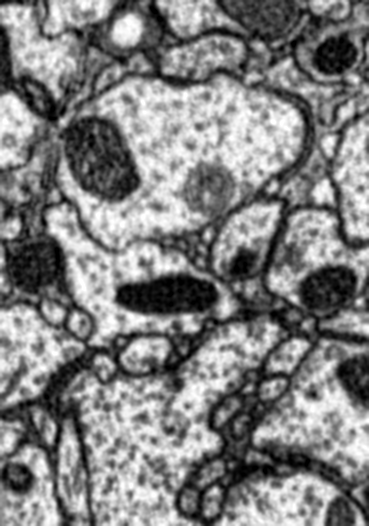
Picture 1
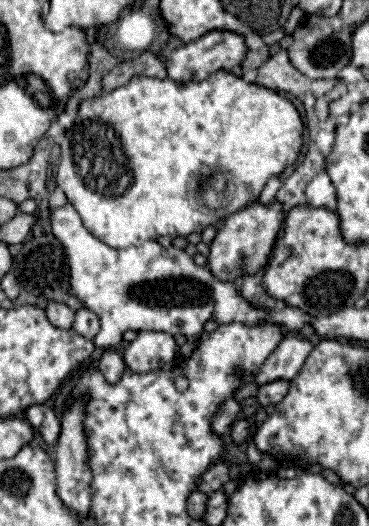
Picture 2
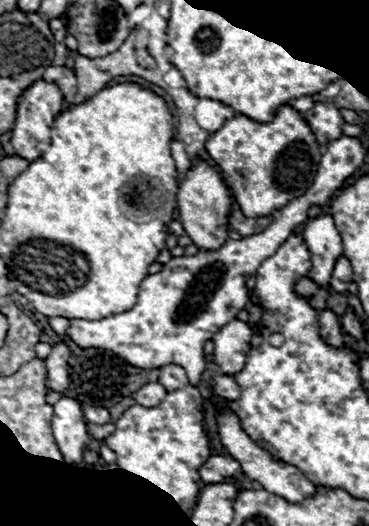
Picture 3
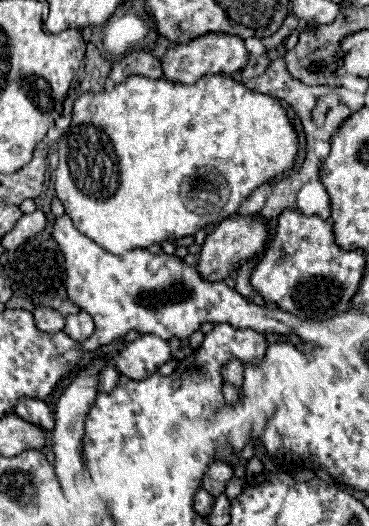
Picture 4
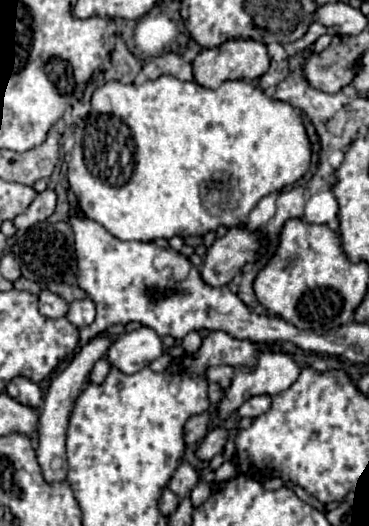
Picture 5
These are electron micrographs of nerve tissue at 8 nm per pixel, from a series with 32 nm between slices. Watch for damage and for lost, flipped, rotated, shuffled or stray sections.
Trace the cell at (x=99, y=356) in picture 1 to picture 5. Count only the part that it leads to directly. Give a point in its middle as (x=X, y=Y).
(x=102, y=369)

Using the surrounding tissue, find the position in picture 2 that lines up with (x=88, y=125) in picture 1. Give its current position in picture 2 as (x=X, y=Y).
(x=91, y=124)

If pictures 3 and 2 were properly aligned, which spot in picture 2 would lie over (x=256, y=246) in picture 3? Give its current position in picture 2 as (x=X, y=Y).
(x=242, y=309)

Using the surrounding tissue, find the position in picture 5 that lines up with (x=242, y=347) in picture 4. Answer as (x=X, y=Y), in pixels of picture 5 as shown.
(x=237, y=354)

